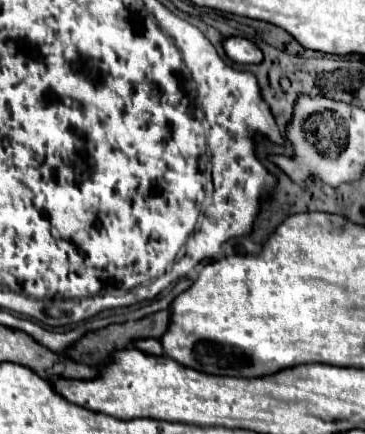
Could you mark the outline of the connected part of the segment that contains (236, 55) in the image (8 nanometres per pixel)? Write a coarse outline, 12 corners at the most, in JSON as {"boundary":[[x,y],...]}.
{"boundary":[[245,37],[223,39],[225,53],[239,65],[261,63],[261,49]]}

